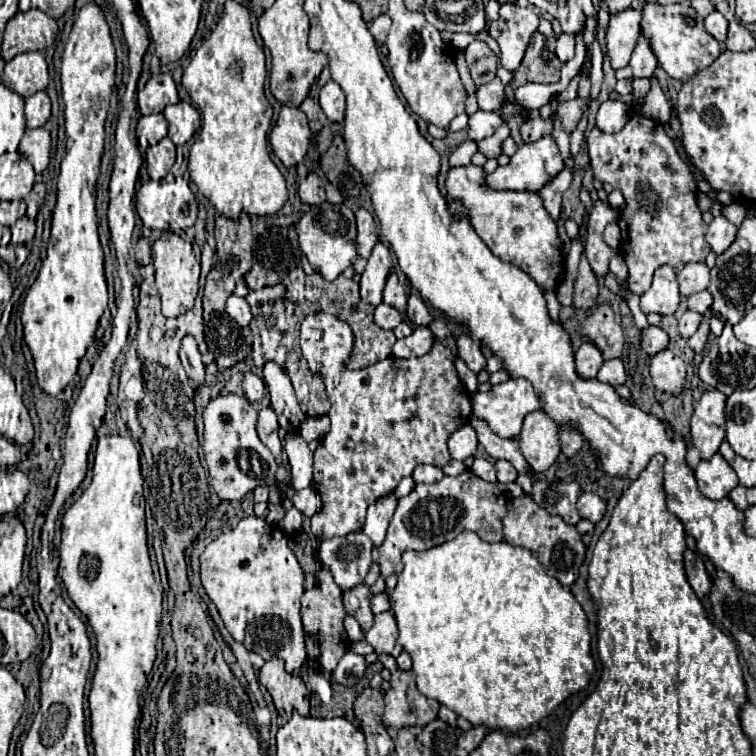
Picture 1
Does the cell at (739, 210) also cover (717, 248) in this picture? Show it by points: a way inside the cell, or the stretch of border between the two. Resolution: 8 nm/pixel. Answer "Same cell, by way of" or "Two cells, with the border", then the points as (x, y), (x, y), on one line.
Two cells, with the border (722, 214), (731, 223), (733, 223), (733, 225), (736, 225), (738, 228)

